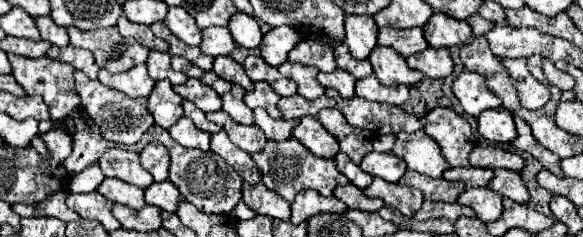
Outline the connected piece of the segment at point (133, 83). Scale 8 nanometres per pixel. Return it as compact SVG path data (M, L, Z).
M138 65L126 73L110 73L110 71L100 71L98 73L98 81L102 81L104 85L118 89L130 97L148 97L150 89L154 89L156 81L148 77L148 69L146 65Z

